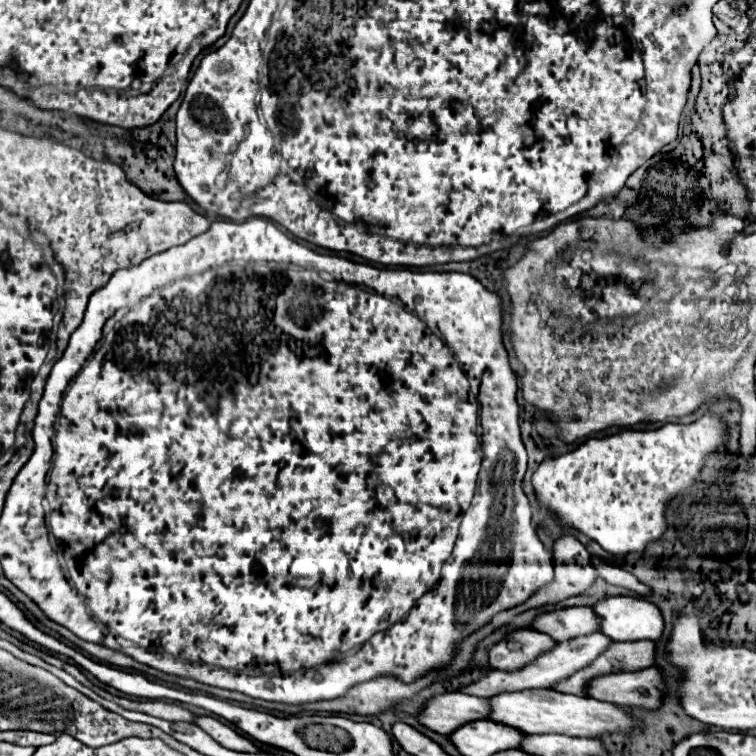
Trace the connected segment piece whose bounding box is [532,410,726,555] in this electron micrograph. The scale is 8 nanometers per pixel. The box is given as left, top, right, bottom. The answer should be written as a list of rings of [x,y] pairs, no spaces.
[[[710,410],[691,424],[667,423],[657,430],[624,429],[608,439],[588,439],[578,449],[558,459],[542,461],[532,477],[532,487],[536,491],[538,501],[558,513],[558,519],[564,525],[570,525],[588,535],[590,539],[598,541],[608,553],[640,553],[646,543],[656,541],[664,533],[664,509],[670,503],[672,495],[684,491],[692,485],[694,479],[698,479],[702,459],[722,447],[724,441],[726,427],[722,425],[720,416],[714,415]]]

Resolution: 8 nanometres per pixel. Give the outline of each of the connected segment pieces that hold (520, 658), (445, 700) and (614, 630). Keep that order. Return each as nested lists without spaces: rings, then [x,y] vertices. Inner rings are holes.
[[[518,629],[490,647],[488,661],[494,669],[514,671],[534,661],[538,655],[552,649],[554,645],[554,639],[548,639],[548,635],[544,633],[532,629]]]
[[[444,693],[424,701],[418,711],[418,721],[426,729],[450,735],[462,723],[484,719],[488,715],[488,699],[464,695],[464,693]]]
[[[608,597],[592,605],[592,609],[600,617],[598,631],[612,641],[656,641],[664,631],[658,607],[646,599]]]

